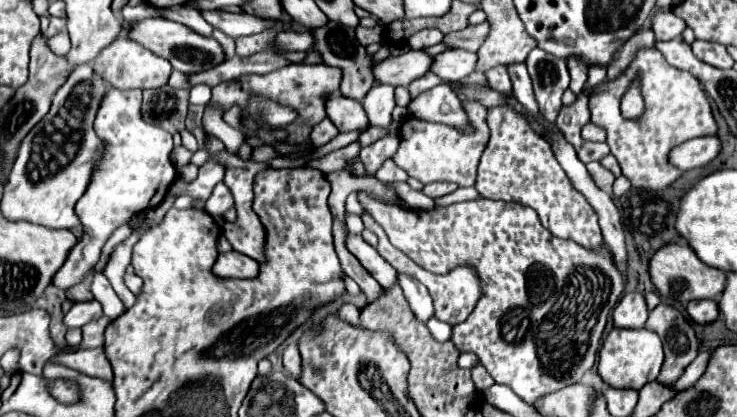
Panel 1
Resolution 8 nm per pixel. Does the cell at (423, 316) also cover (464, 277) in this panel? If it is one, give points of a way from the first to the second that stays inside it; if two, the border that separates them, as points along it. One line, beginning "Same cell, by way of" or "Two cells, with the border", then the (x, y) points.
Two cells, with the border (399, 273), (407, 274), (408, 276), (411, 276), (412, 278), (419, 280), (424, 286), (426, 286), (433, 300), (435, 317)

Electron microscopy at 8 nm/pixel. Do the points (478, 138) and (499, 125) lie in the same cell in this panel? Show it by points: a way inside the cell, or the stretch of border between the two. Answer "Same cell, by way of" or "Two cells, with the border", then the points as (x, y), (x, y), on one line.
Two cells, with the border (474, 187), (478, 173), (478, 166), (482, 154), (484, 153), (484, 150), (486, 149), (486, 146), (488, 145), (491, 136), (486, 122), (487, 109)

